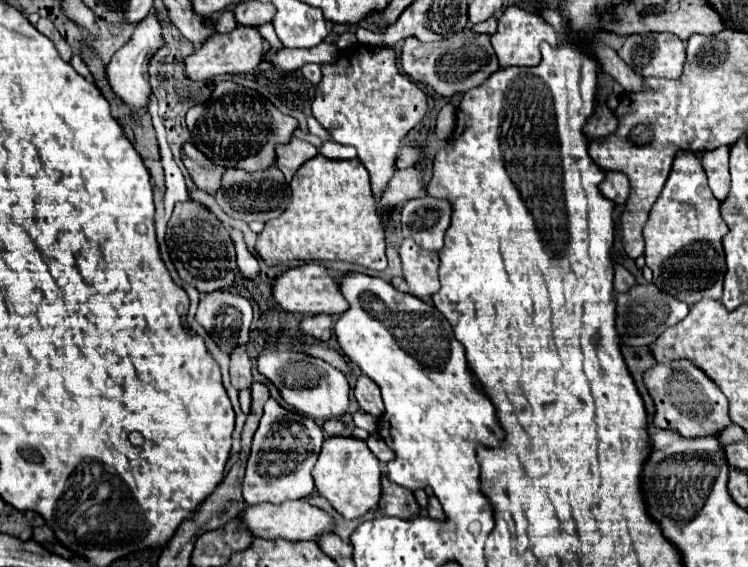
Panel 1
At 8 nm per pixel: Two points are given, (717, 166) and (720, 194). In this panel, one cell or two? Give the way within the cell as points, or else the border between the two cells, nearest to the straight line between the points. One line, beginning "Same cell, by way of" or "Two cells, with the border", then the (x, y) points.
Same cell, by way of (723, 181)

